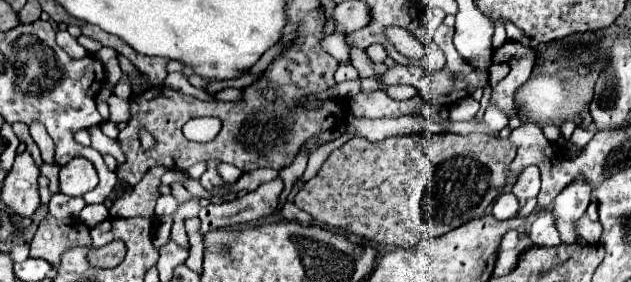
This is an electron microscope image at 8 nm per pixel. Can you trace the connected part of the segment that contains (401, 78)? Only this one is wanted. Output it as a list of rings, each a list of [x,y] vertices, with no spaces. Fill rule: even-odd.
[[[442,24],[438,30],[432,32],[434,36],[434,44],[438,44],[444,52],[446,52],[446,66],[442,70],[424,70],[420,66],[394,66],[390,68],[386,74],[384,74],[384,84],[408,84],[408,86],[414,86],[420,96],[428,102],[440,102],[440,100],[456,100],[456,98],[464,98],[468,94],[472,94],[474,88],[480,88],[484,86],[486,82],[486,72],[478,72],[474,70],[454,48],[452,44],[452,36],[454,36],[454,28],[452,26],[446,26]]]

